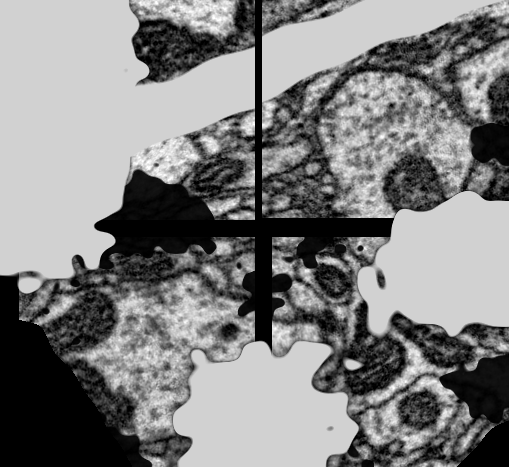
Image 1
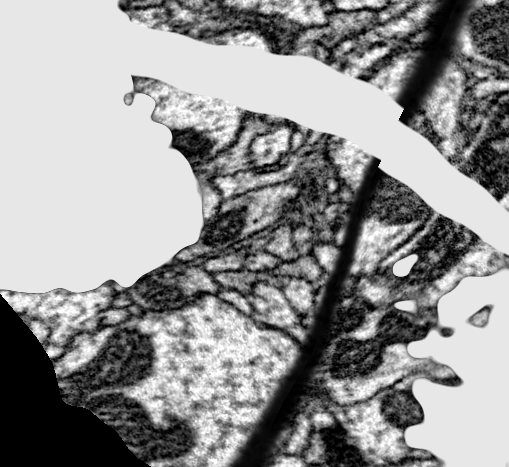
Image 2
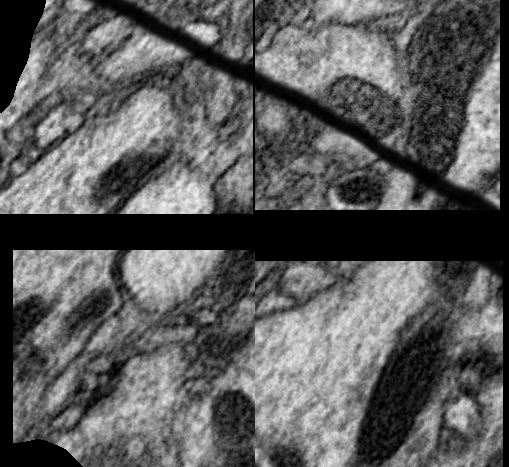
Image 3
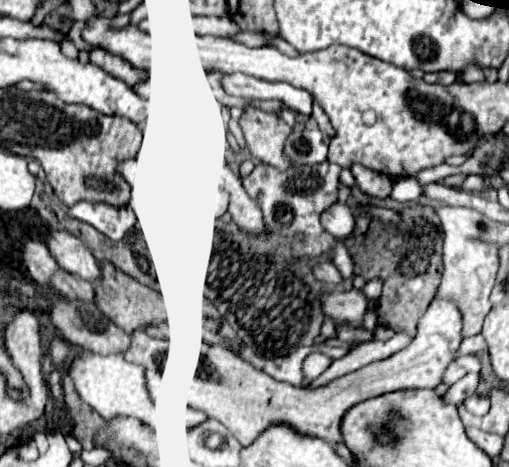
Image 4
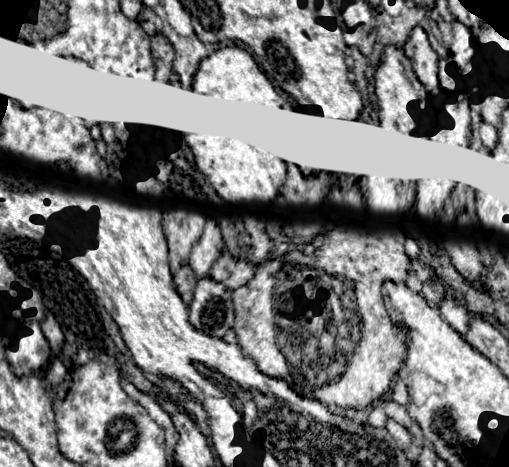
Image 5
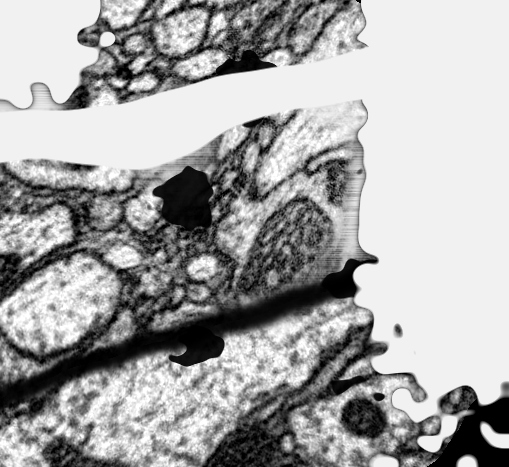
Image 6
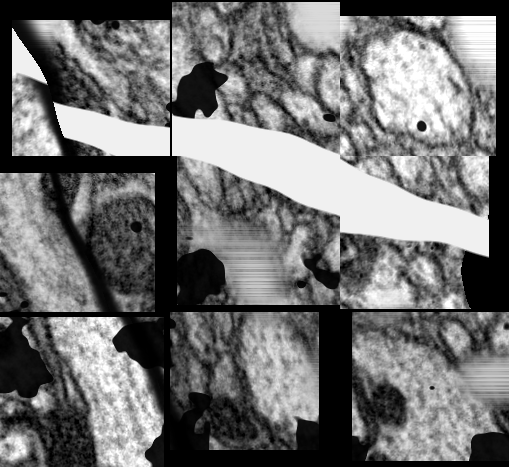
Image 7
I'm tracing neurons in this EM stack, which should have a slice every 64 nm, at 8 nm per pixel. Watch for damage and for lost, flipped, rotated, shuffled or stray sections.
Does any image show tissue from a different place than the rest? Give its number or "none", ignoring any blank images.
4

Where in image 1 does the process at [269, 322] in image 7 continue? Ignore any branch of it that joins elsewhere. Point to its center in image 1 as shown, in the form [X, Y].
[137, 164]

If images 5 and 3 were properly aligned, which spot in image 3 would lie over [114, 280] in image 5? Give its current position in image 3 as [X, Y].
[370, 340]

